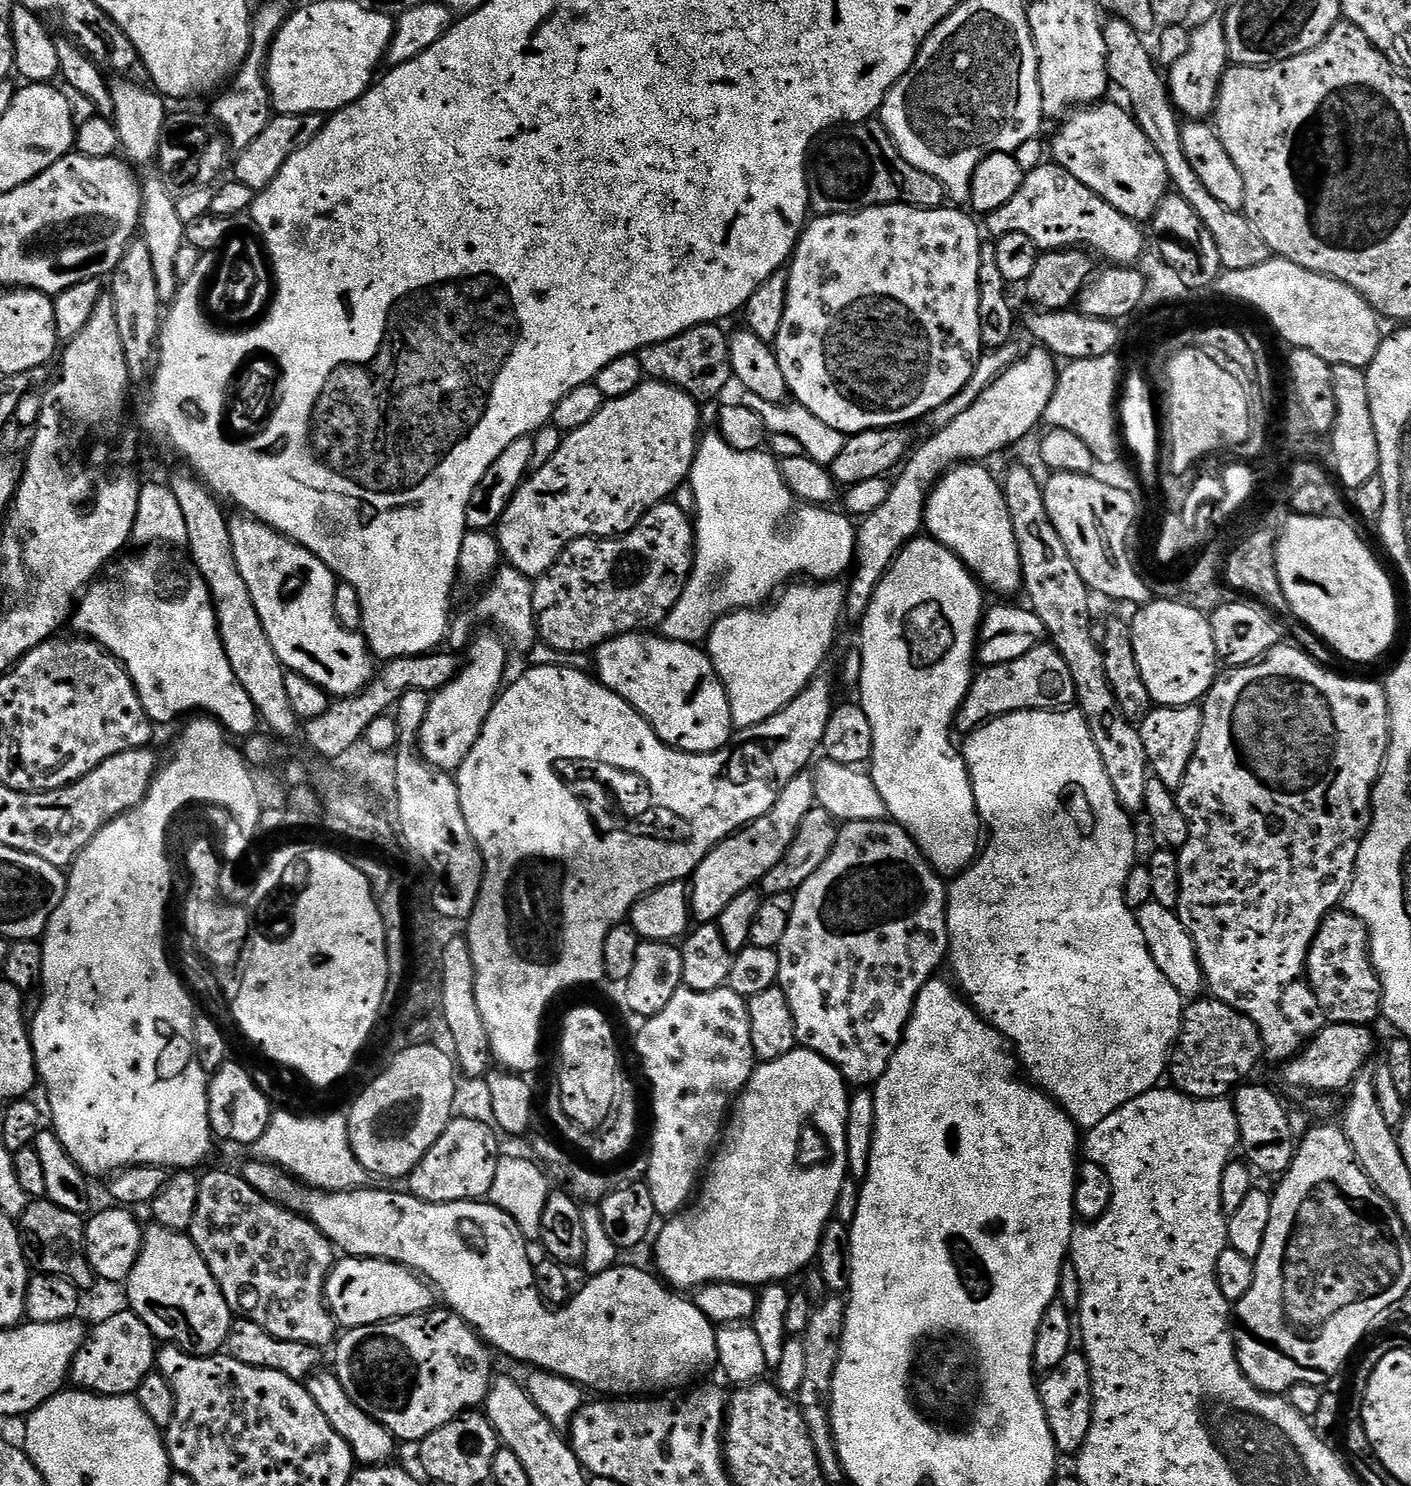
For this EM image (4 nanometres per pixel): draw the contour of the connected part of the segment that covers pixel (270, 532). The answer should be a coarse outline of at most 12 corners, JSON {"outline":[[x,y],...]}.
{"outline":[[247,514],[238,574],[288,672],[358,694],[374,657],[334,614],[338,578]]}

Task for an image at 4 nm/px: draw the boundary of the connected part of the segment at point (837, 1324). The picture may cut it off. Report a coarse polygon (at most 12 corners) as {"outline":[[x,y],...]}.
{"outline":[[828,1294],[813,1307],[798,1403],[816,1451],[835,1457],[820,1392],[831,1393],[848,1305]]}

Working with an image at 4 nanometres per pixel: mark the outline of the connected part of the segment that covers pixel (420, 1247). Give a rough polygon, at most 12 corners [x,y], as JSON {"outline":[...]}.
{"outline":[[242,1169],[349,1256],[419,1272],[497,1353],[608,1398],[717,1363],[717,1325],[615,1266],[551,1308],[490,1202]]}

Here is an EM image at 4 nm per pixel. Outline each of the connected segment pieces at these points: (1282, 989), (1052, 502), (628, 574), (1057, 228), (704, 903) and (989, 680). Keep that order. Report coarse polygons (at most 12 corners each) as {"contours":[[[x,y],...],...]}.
{"contours":[[[1217,675],[1174,792],[1207,991],[1287,1062],[1388,753],[1383,683]],[[1053,472],[1046,514],[1093,593],[1154,592],[1124,539],[1136,500],[1096,474]],[[655,504],[534,583],[536,630],[588,652],[663,625],[694,524]],[[1055,162],[1027,173],[989,237],[1040,250],[1087,246],[1116,266],[1141,225]],[[797,774],[778,802],[727,836],[690,877],[700,922],[756,888],[816,804]],[[1043,643],[981,667],[956,711],[967,734],[998,716],[1075,703],[1070,669]]]}

